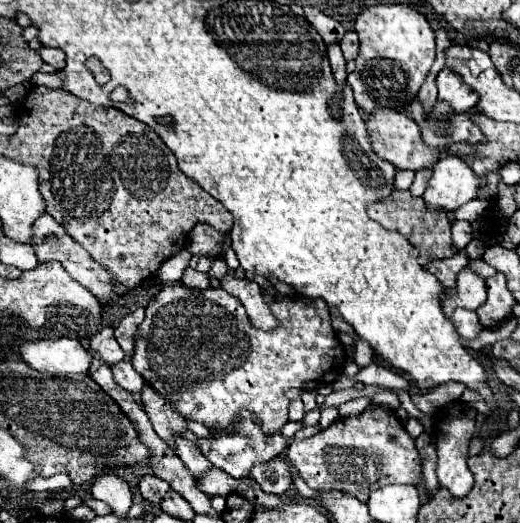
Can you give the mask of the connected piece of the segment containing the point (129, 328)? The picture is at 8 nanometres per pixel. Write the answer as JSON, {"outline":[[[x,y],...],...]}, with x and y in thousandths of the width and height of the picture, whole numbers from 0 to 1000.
{"outline":[[[260,585],[252,597],[244,597],[233,608],[229,623],[221,627],[221,646],[244,681],[256,677],[256,639],[263,623],[275,616],[275,600],[279,600],[279,585]]]}

